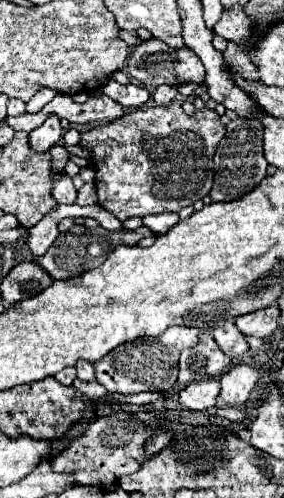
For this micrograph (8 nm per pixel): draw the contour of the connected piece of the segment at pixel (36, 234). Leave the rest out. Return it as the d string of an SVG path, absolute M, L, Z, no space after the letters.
M72 206L54 208L54 214L48 214L46 218L42 218L36 226L32 226L28 230L28 248L30 248L32 256L38 258L38 256L46 254L46 250L52 246L52 242L60 234L58 223L62 218L72 218L72 216L84 218L84 214L86 214L86 210L72 210Z

